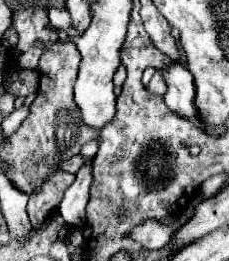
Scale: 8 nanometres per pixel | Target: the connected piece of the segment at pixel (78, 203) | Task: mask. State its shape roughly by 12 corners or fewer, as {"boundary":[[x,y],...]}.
{"boundary":[[92,160],[80,168],[58,212],[68,226],[84,224]]}

